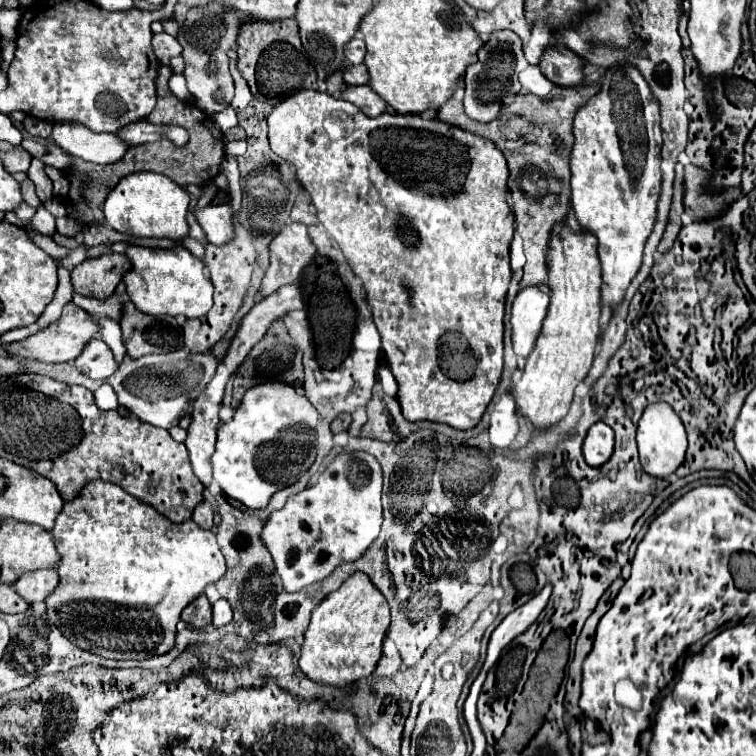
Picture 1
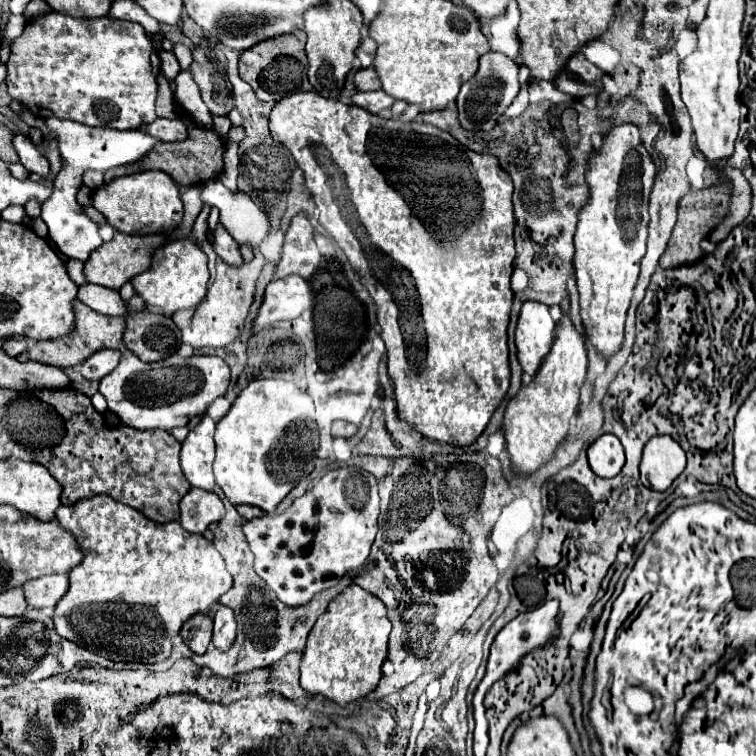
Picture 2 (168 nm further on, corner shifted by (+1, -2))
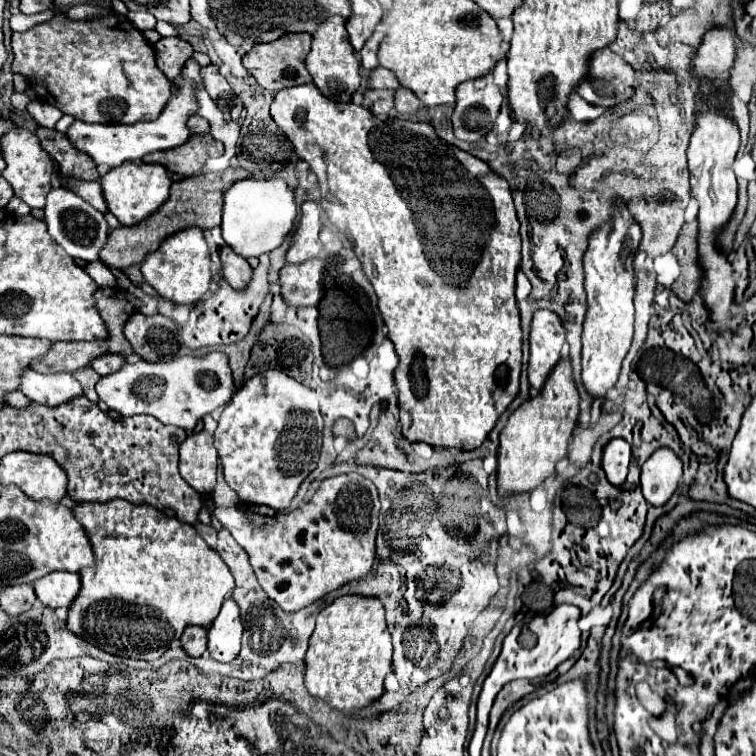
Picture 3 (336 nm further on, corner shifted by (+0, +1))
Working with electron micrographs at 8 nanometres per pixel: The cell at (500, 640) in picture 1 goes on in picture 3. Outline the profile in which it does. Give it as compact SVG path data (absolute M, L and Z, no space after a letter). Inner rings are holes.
M559 604L549 614L537 614L529 622L519 622L519 624L515 624L511 628L511 632L503 640L503 648L501 648L499 658L495 660L489 676L483 682L483 690L481 690L479 702L477 702L477 724L475 724L473 738L469 742L469 754L481 754L483 738L487 734L489 710L493 706L493 700L495 700L497 692L507 682L517 680L517 678L541 678L541 676L547 676L563 660L567 660L573 650L579 648L579 642L581 642L581 630L577 626L579 616L581 616L579 608L575 608L571 604Z

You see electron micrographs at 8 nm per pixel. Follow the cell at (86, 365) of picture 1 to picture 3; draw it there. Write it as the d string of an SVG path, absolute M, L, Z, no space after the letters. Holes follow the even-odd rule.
M101 354L99 358L95 358L95 360L91 362L91 368L93 368L97 374L105 376L105 374L111 374L113 370L121 368L121 362L125 362L125 358L123 358L121 354Z

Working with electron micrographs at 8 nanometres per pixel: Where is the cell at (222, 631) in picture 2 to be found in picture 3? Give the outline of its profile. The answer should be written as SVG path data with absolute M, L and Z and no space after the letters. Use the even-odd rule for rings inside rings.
M227 598L223 602L219 616L209 626L207 650L211 658L219 662L231 662L239 654L241 634L243 634L243 624L239 616L239 606L233 602L233 598Z

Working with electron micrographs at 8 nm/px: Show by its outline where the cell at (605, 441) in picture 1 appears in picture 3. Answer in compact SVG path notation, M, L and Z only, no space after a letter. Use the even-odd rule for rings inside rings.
M611 438L603 448L601 466L607 474L607 480L613 486L619 486L621 482L625 482L629 462L631 462L631 446L623 438Z

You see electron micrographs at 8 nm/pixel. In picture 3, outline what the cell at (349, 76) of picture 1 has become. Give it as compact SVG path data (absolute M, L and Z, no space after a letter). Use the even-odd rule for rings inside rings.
M377 66L369 72L369 88L391 88L391 90L397 90L399 88L399 82L393 78L393 74L383 68L383 66Z

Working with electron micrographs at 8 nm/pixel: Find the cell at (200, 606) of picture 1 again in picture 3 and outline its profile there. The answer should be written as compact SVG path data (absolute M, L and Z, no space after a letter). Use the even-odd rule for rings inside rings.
M187 626L181 636L181 646L189 656L201 656L207 650L207 628L205 626Z

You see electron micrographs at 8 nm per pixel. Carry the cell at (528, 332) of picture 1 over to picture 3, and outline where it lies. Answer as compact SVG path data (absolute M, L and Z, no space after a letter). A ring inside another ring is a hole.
M537 310L531 320L529 334L529 382L541 390L545 378L561 358L565 344L565 328L551 310Z

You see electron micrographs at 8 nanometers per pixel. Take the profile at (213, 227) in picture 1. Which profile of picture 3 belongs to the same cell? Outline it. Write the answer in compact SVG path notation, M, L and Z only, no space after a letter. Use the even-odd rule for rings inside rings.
M231 246L221 248L221 262L223 262L223 276L233 288L247 286L251 276L251 266L245 258L233 252Z

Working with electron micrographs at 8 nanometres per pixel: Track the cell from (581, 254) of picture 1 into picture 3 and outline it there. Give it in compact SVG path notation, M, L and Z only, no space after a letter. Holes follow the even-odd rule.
M569 356L561 358L549 378L545 380L541 392L525 400L507 420L501 430L499 444L499 466L497 482L499 490L505 494L529 492L543 484L555 472L555 464L567 454L569 438L575 428L579 414L579 392L573 380L573 368Z

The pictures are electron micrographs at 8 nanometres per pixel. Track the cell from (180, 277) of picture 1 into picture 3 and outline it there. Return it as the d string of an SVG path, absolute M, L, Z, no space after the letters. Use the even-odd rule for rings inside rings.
M185 228L183 232L177 232L165 238L159 250L155 250L153 254L147 254L147 258L141 264L141 274L143 274L143 280L149 286L153 286L161 298L173 300L175 304L193 304L209 292L209 282L211 282L209 268L211 268L211 258L203 238L203 230Z

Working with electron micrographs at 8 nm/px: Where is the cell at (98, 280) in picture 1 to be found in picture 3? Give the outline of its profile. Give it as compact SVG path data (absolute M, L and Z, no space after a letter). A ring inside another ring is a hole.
M227 168L221 174L199 174L199 176L183 178L179 182L175 182L171 186L169 200L155 214L151 214L149 218L145 218L143 222L139 222L135 226L119 226L109 232L109 238L99 252L99 260L107 268L125 270L129 266L141 264L149 252L155 252L161 246L161 242L167 238L167 234L171 236L179 230L191 228L191 226L199 226L201 230L219 226L221 224L223 190L227 190L233 182L237 182L241 178L249 178L249 172L245 172L243 168L237 168L237 170Z

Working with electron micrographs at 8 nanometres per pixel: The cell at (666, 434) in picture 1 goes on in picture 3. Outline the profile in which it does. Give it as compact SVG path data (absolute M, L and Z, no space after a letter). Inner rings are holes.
M667 446L657 448L655 454L641 468L641 490L649 504L663 506L677 490L683 474L681 458Z

